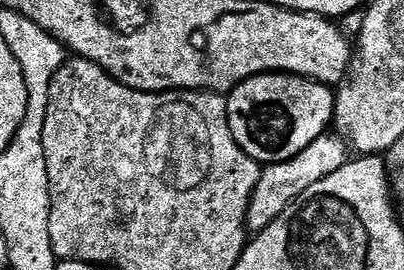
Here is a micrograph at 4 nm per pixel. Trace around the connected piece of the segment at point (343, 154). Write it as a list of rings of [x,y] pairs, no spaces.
[[[333,132],[320,134],[299,156],[291,156],[286,162],[274,162],[266,165],[261,172],[261,179],[251,196],[245,225],[250,231],[260,232],[267,229],[279,217],[290,202],[295,201],[311,184],[319,184],[331,172],[339,172],[346,162],[350,161],[351,150],[344,138]]]

